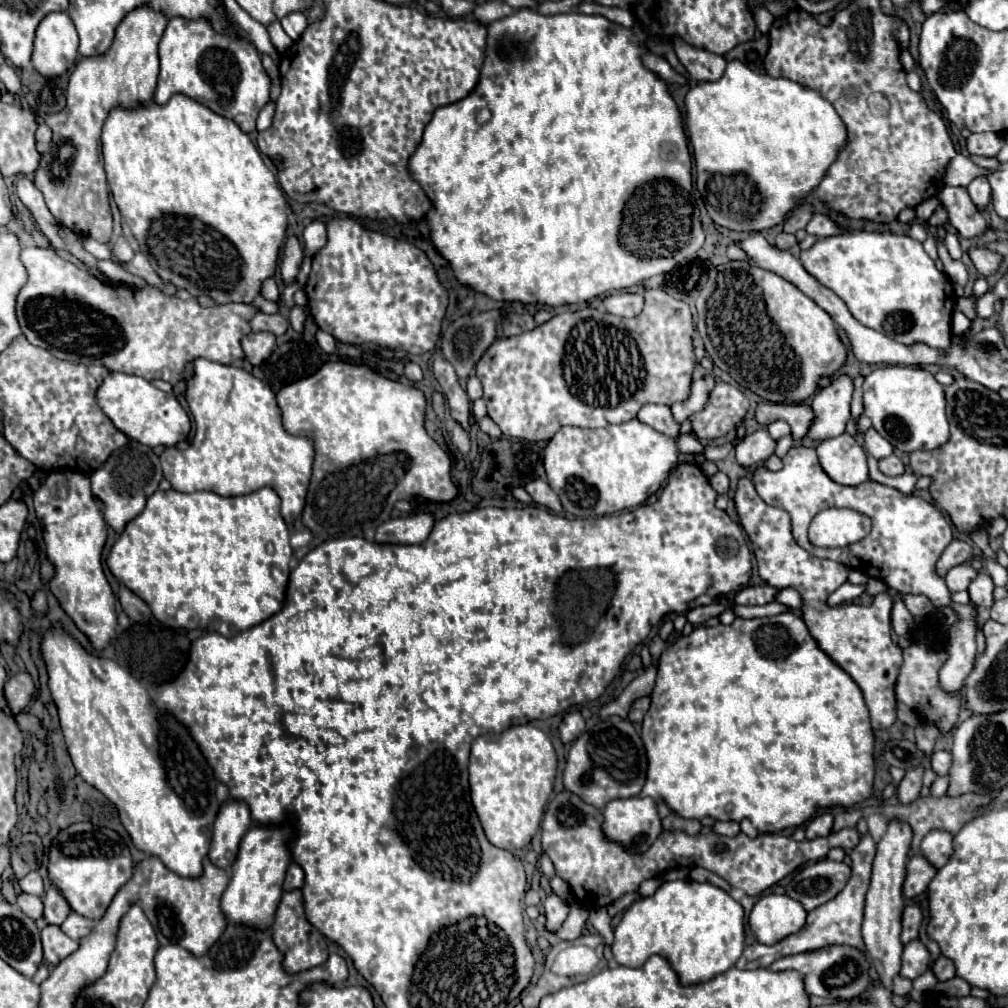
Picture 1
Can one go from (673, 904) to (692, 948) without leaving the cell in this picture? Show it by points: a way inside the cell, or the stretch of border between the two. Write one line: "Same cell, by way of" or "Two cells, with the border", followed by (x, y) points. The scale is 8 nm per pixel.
Same cell, by way of (690, 914), (685, 945)

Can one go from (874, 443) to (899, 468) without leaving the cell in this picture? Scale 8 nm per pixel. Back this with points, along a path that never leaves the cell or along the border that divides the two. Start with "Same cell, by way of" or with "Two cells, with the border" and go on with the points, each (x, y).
Two cells, with the border (877, 461), (883, 460), (884, 458), (888, 458), (888, 456), (893, 456), (896, 453)

